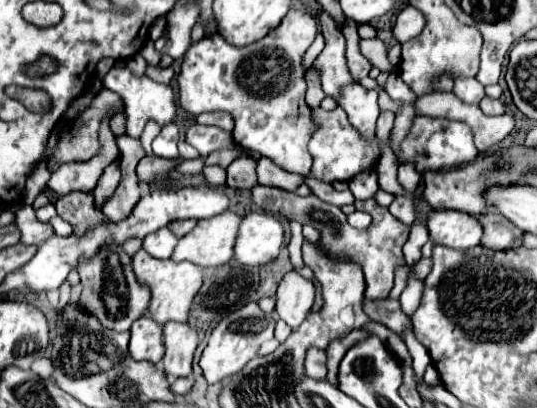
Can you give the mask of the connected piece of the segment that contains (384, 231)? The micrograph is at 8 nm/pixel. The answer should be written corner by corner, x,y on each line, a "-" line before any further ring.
255,186
251,192
253,192
253,198
255,198
255,204
259,208
263,208
265,212
273,212
273,214
281,212
289,220
297,220
301,224
311,224
313,228
317,228
323,234
321,248
329,258
351,260
351,262
359,264
363,268
363,274
365,274
365,280
367,280
367,300
381,300
381,298
389,296
389,292
393,288
395,268
401,266
401,248
407,242
409,226
401,224
395,216
391,216
387,208
383,208
375,202
375,198
369,198
369,200
363,200
363,202
355,200
357,210
363,210
363,212
373,216
373,222
371,222
369,228
355,230
347,224
347,218
341,212
341,208
319,200
313,194
307,196
307,198
301,198
301,196
295,196
293,192
277,190
273,186

